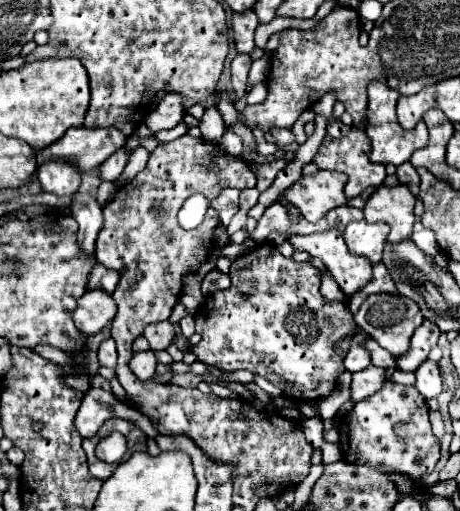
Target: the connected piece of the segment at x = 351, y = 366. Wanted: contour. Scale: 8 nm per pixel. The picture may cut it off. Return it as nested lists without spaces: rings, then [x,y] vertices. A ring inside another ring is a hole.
[[[358,332],[354,336],[354,342],[350,346],[350,352],[344,358],[344,368],[348,372],[360,372],[366,366],[370,366],[370,354],[366,354],[366,350],[360,346],[366,338],[368,338],[368,334],[364,334],[364,332]]]

